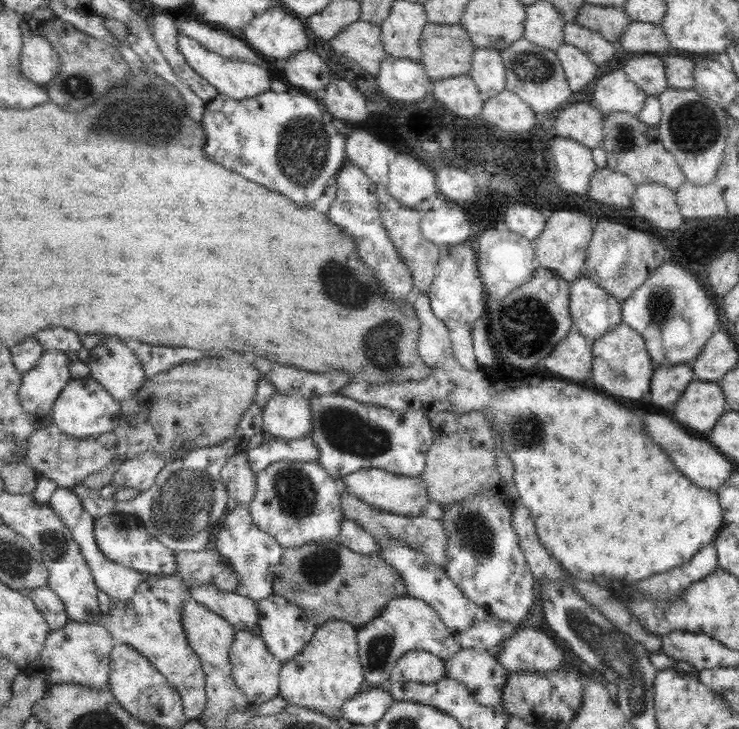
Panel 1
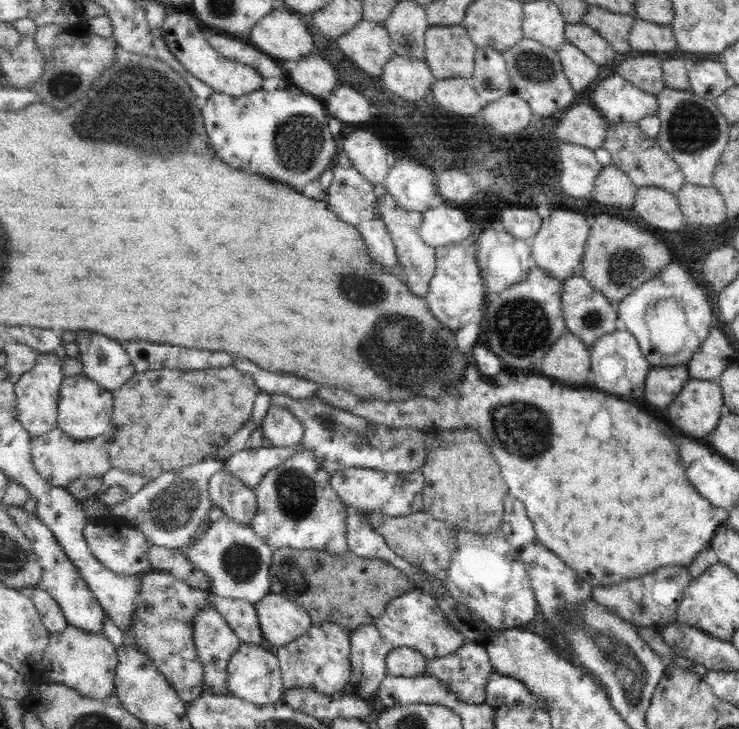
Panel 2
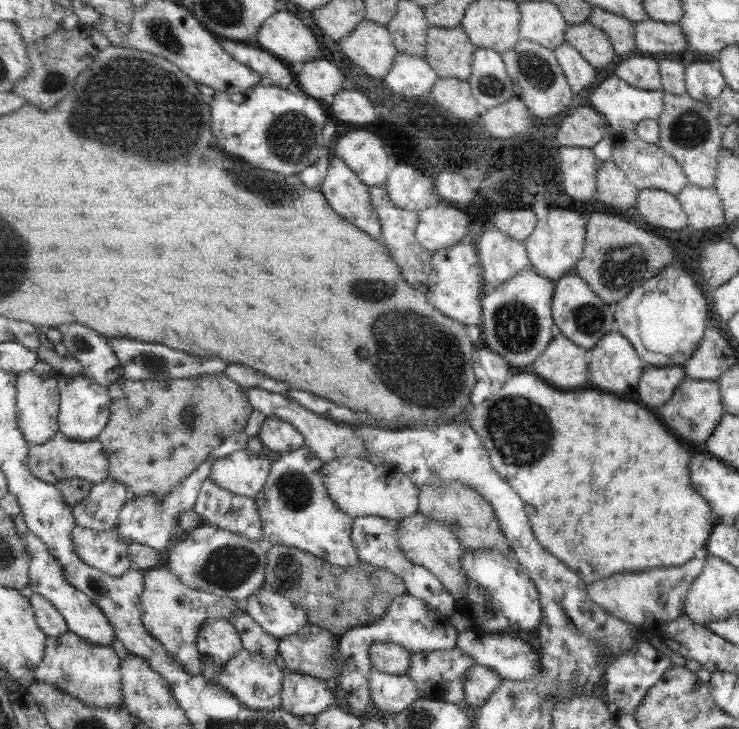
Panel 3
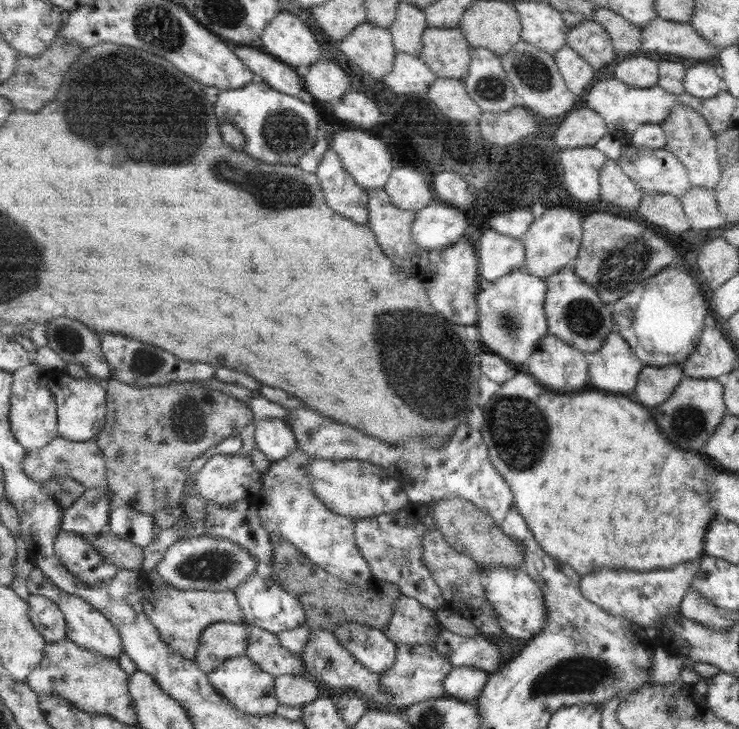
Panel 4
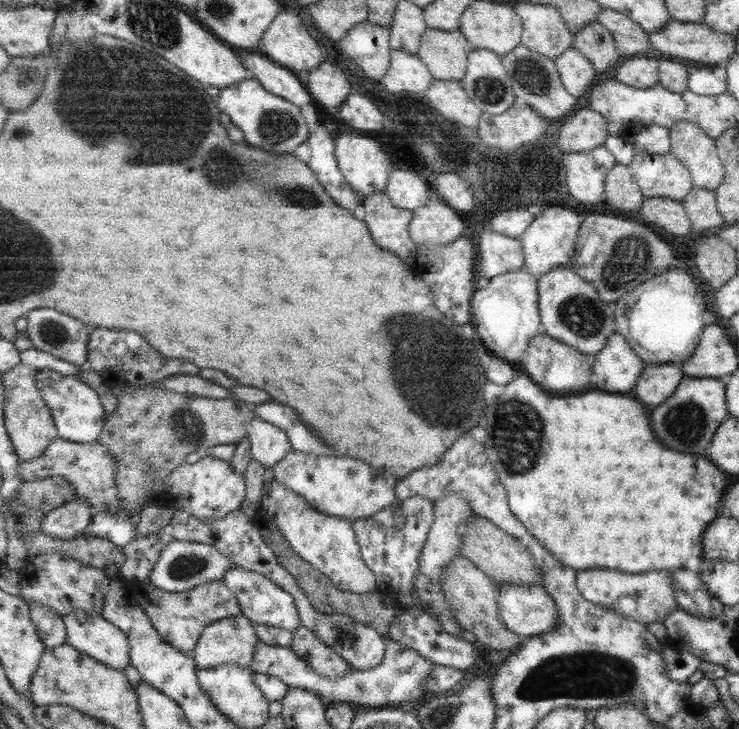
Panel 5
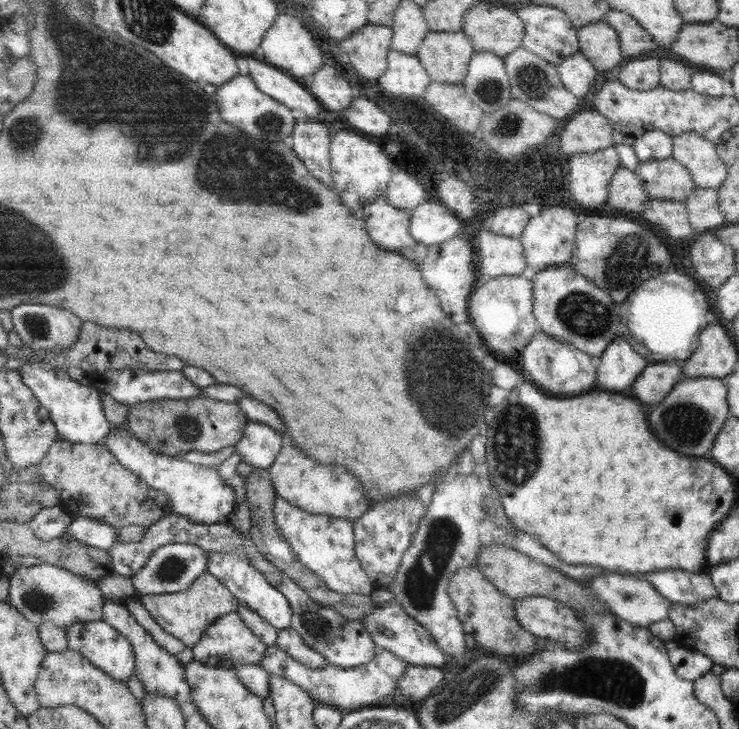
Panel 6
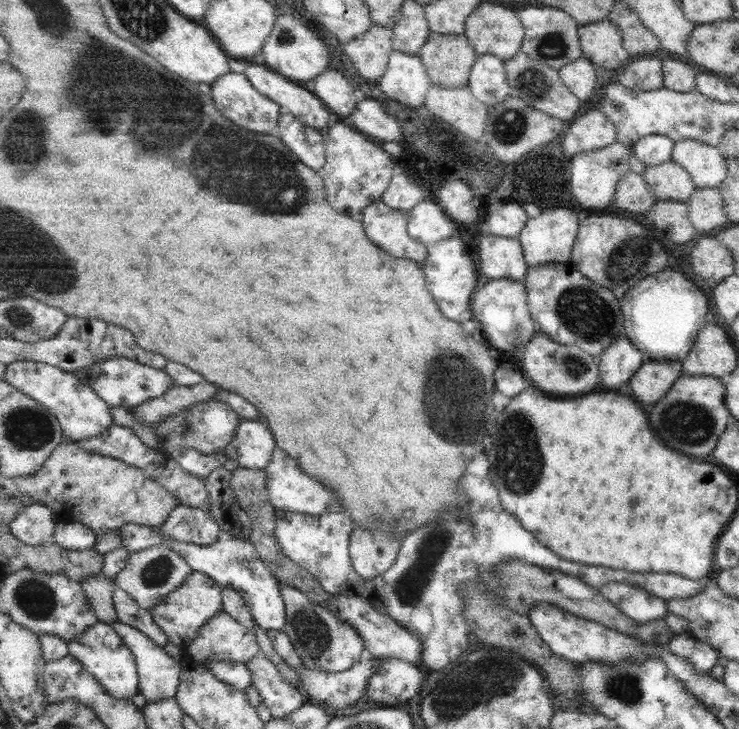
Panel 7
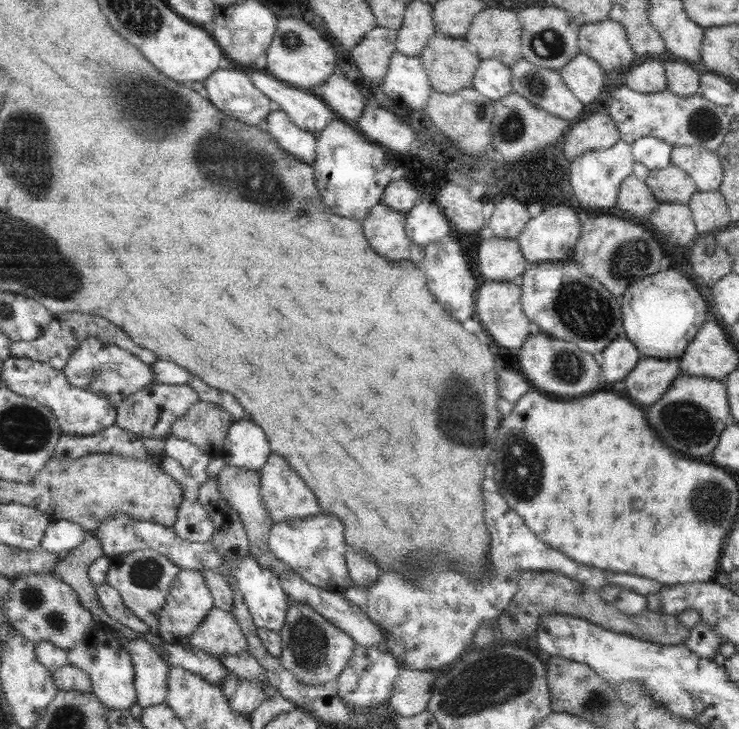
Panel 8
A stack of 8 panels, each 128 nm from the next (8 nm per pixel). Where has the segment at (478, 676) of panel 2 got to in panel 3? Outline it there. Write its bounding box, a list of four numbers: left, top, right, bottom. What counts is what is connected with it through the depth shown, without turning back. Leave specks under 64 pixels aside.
[405,647,478,704]

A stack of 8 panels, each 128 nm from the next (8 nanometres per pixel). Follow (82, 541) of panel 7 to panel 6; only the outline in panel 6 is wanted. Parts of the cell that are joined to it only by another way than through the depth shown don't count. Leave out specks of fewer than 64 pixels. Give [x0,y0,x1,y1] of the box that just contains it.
[67,517,119,550]

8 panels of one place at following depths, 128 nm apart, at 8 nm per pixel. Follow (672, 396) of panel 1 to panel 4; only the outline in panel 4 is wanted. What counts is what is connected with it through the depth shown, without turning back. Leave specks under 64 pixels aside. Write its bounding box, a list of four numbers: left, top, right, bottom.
[634,365,682,404]

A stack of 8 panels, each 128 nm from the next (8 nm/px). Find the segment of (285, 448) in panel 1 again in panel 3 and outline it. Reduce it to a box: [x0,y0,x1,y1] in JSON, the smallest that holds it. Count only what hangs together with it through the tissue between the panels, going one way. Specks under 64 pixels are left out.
[209,449,274,499]

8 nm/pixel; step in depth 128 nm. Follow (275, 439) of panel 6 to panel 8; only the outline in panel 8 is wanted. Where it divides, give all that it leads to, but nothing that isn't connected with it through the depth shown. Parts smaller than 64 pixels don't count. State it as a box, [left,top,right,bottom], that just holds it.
[221,418,271,471]

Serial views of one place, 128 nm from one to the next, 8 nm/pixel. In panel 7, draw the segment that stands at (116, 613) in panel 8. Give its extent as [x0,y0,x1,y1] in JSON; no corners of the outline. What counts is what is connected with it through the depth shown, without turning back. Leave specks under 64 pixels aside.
[115,586,169,646]

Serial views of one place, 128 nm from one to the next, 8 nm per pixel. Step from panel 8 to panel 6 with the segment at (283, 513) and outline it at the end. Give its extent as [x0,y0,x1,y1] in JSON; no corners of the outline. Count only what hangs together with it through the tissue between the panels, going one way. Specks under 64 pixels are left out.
[269,440,377,520]

